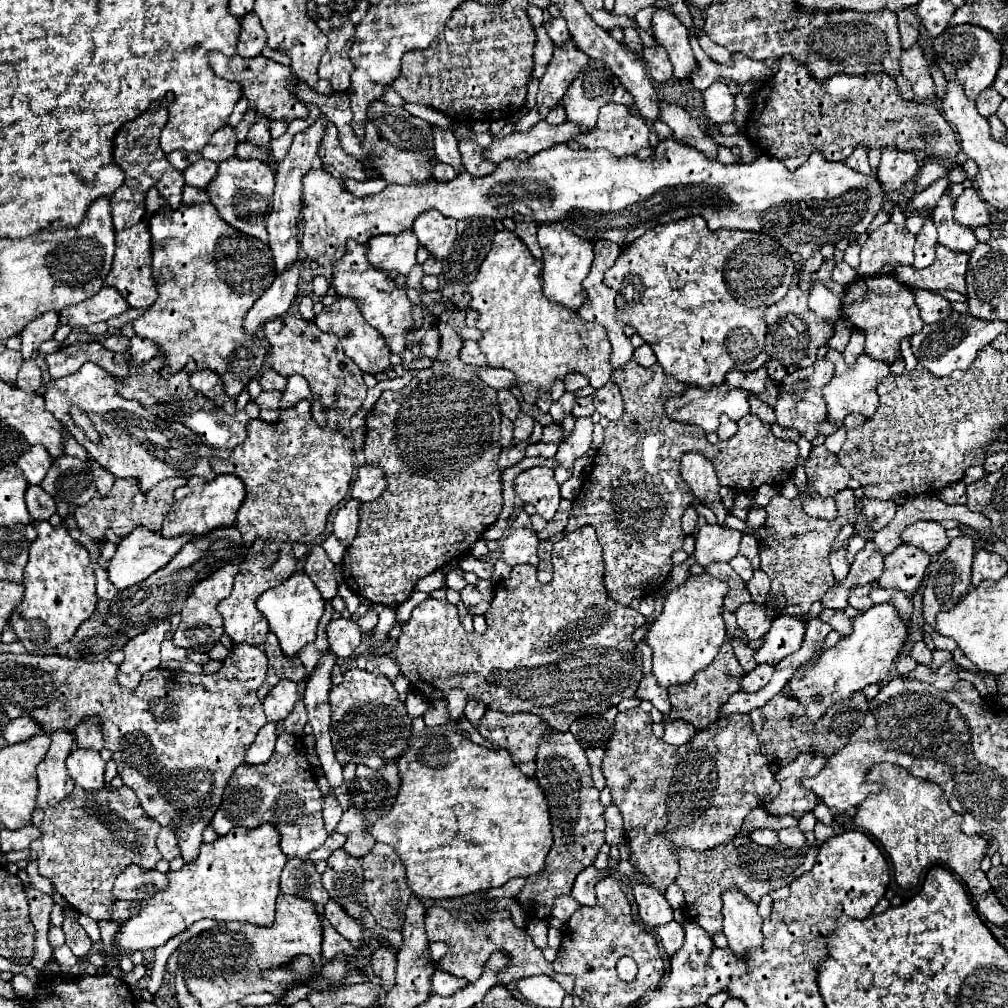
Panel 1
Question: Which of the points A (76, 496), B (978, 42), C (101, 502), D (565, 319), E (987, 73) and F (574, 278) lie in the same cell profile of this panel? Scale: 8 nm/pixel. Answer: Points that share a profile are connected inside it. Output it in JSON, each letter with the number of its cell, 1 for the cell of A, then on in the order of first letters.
{"A":1,"B":2,"C":3,"D":4,"E":2,"F":5}

